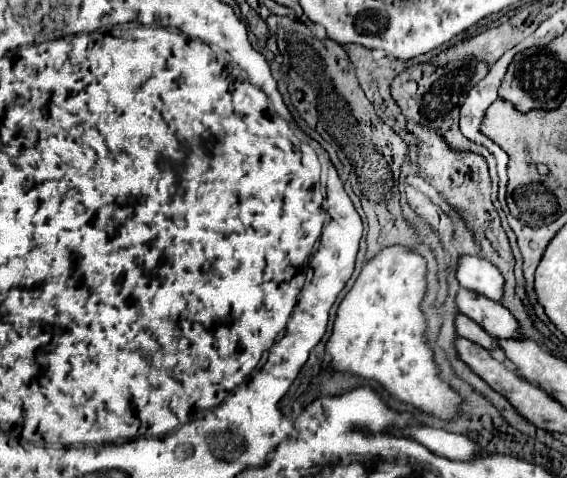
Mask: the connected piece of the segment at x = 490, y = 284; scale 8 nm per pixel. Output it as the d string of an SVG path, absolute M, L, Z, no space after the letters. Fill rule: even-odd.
M461 254L457 260L455 276L463 288L483 294L495 302L501 300L501 294L503 294L501 272L485 258Z

